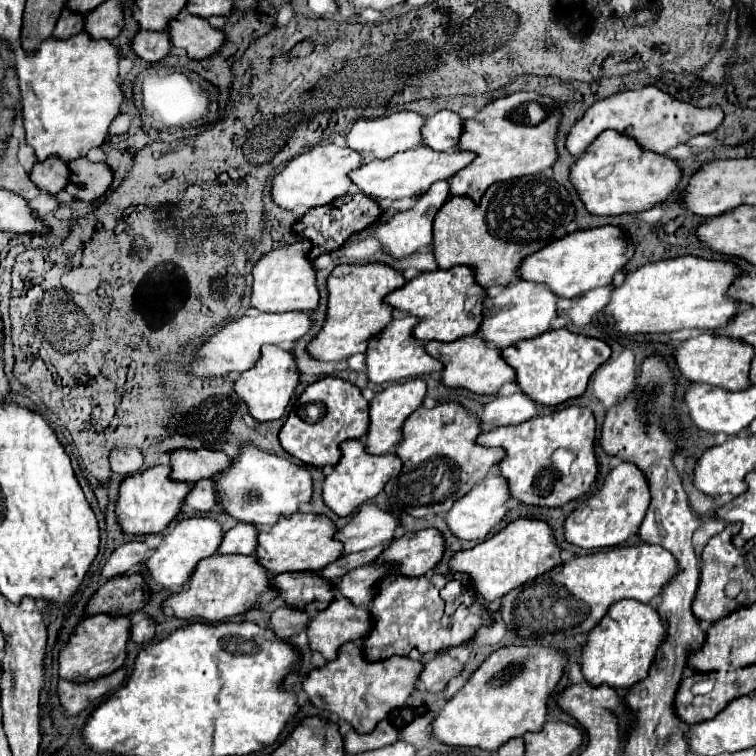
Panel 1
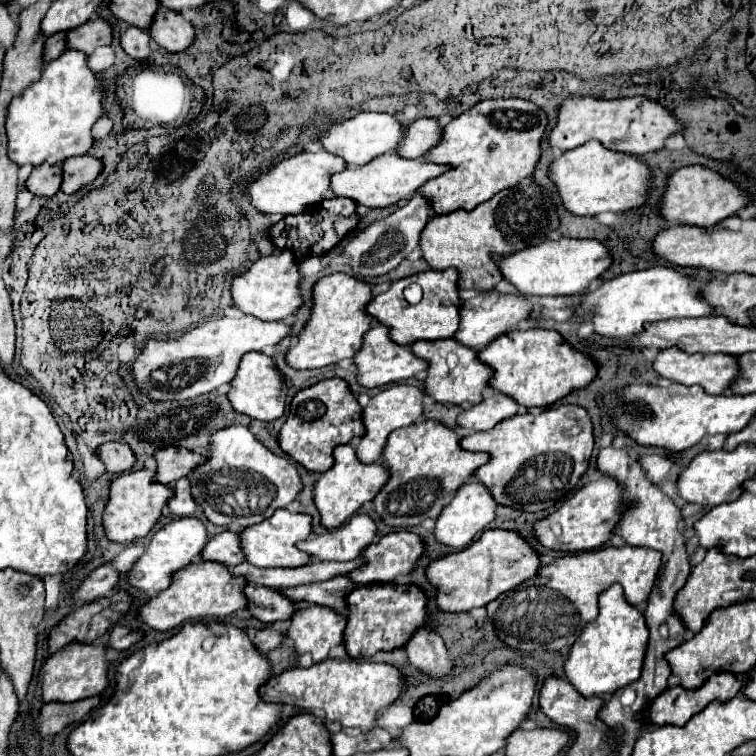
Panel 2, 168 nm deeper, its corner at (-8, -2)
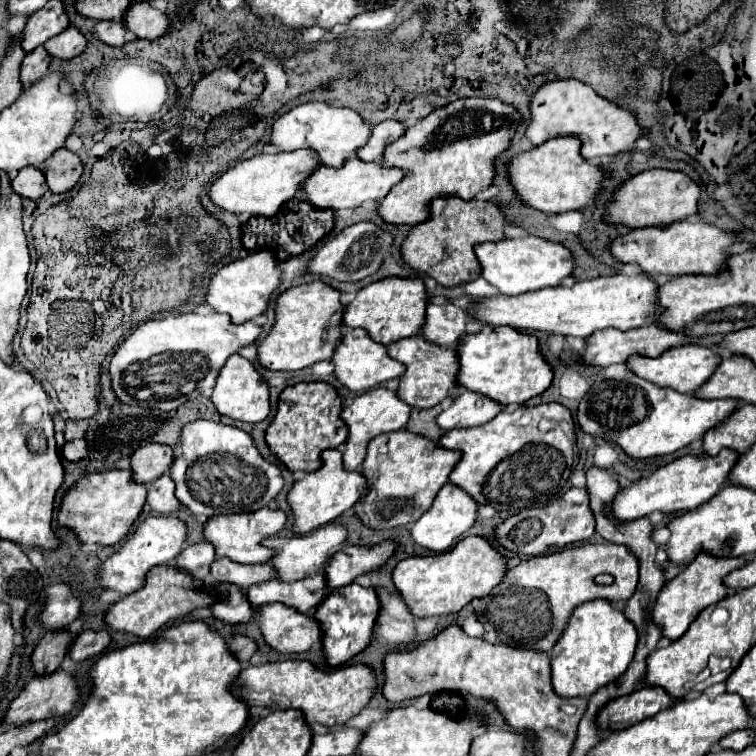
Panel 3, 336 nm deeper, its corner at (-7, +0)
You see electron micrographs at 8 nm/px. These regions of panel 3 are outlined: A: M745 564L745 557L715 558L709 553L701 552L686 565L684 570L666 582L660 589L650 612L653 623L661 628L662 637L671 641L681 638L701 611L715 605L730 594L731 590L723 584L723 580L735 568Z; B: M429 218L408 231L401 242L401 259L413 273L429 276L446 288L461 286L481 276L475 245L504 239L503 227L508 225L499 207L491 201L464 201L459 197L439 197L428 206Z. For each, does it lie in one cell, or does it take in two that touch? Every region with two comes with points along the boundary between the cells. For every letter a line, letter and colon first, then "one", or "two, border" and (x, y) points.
A: one
B: one

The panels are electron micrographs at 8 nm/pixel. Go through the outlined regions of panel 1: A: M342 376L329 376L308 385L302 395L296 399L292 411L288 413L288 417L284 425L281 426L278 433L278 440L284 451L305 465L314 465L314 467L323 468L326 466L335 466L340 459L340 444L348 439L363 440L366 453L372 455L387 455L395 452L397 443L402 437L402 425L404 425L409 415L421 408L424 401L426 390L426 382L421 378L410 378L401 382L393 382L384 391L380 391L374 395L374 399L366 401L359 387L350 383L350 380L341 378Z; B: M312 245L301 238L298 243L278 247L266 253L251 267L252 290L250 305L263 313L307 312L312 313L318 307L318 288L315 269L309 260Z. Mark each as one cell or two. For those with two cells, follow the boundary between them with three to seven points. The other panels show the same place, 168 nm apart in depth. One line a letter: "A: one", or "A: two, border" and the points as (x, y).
A: two, border (369, 403), (367, 407), (369, 423), (363, 439)
B: one

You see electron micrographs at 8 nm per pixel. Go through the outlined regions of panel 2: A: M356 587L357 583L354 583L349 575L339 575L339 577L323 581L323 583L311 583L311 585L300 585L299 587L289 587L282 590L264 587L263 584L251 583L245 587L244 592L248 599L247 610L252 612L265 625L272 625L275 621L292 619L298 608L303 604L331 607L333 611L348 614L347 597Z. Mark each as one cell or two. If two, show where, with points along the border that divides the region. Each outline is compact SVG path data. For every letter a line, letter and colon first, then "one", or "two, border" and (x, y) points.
A: two, border (281, 590), (284, 595), (302, 604)

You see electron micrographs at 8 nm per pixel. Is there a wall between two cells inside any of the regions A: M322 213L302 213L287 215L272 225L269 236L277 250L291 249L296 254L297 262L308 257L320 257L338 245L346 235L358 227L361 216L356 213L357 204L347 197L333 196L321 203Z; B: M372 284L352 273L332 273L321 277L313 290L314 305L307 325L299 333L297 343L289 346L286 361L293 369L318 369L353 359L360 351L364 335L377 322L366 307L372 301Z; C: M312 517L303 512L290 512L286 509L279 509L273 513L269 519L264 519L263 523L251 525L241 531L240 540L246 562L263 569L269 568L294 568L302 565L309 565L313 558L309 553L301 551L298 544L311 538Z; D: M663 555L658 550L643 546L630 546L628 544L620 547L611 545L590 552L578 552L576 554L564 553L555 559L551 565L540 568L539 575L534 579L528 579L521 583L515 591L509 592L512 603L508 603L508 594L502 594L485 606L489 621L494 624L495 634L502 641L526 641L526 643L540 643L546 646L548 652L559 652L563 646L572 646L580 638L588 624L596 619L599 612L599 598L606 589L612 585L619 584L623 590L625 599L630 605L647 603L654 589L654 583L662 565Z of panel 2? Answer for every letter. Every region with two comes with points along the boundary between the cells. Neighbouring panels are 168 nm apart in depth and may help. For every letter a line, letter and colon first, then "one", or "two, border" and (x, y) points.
A: one
B: one
C: one
D: one

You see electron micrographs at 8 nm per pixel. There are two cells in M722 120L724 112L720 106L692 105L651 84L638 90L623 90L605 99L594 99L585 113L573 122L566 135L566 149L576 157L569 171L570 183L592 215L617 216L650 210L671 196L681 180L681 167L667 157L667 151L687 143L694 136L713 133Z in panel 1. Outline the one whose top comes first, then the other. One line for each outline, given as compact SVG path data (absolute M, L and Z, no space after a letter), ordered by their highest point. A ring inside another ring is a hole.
M647 85L638 90L623 90L605 99L594 99L593 104L575 122L566 135L566 149L570 155L578 158L592 144L602 131L613 130L636 141L641 149L656 154L666 154L669 149L689 138L702 134L711 134L724 120L720 106L700 107L681 101L658 89Z
M613 130L602 131L578 156L569 171L569 180L586 210L592 215L638 214L661 204L681 180L681 167L666 154L646 151Z

